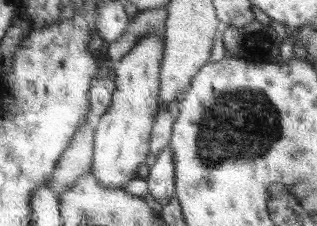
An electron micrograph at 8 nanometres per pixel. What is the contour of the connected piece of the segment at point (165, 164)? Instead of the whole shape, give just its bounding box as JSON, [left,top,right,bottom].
[147,146,175,207]

